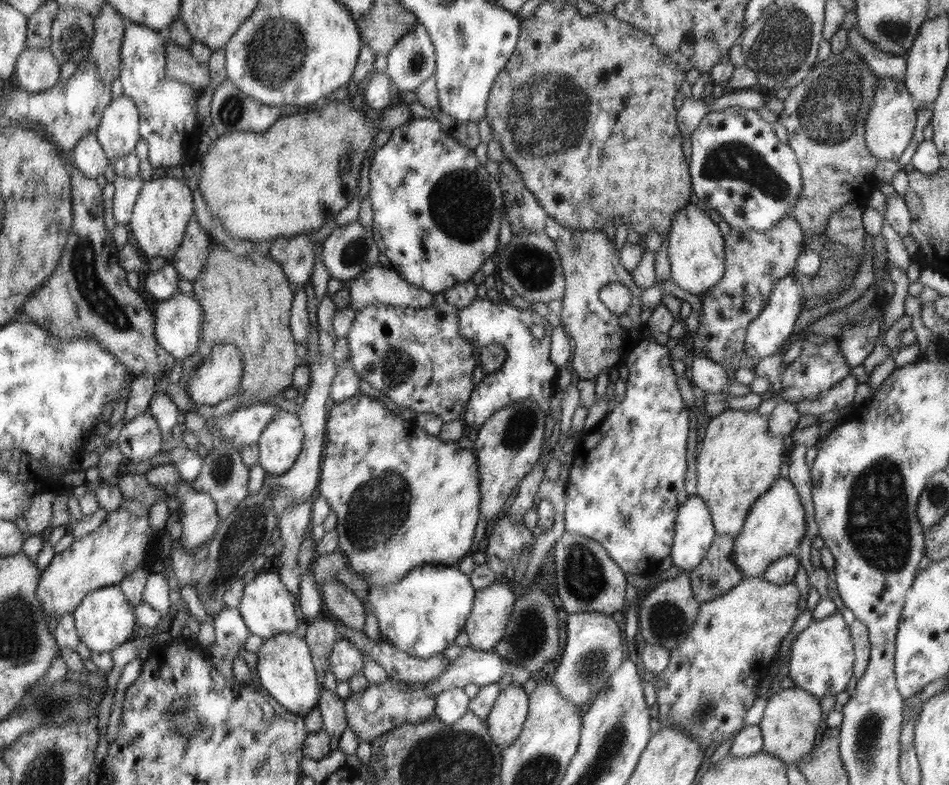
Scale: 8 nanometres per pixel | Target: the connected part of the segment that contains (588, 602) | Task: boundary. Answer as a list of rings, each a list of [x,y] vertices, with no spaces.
[[[564,533],[554,547],[556,562],[556,592],[567,614],[578,612],[613,615],[624,608],[626,578],[622,567],[610,558],[600,542],[575,533]]]

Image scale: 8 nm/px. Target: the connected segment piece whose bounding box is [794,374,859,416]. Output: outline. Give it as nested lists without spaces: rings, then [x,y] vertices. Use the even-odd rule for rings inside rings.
[[[848,375],[844,380],[841,380],[836,386],[830,388],[829,391],[822,393],[815,399],[804,399],[794,402],[797,405],[797,410],[803,414],[826,414],[830,410],[842,409],[854,401],[856,396],[856,387],[859,384],[856,377]]]

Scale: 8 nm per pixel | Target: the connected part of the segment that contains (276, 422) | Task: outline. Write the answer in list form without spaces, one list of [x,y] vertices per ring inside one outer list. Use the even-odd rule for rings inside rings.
[[[279,408],[257,440],[260,458],[257,464],[270,475],[289,473],[304,449],[305,433],[297,413]]]

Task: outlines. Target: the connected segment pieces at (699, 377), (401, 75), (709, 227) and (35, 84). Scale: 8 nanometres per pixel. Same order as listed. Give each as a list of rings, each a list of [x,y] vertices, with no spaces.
[[[694,354],[689,370],[688,376],[692,385],[701,388],[707,395],[725,390],[729,386],[730,379],[726,375],[726,368],[706,356],[696,357]]]
[[[417,23],[410,30],[410,33],[406,34],[393,47],[393,51],[387,55],[386,73],[389,78],[393,78],[399,92],[412,92],[434,74],[434,68],[437,68],[437,64],[434,64],[434,62],[437,62],[437,60],[436,56],[434,56],[433,40],[430,39],[429,32],[425,29],[425,26]]]
[[[689,203],[673,217],[669,230],[668,257],[670,257],[671,277],[682,290],[701,296],[713,289],[724,274],[724,238],[718,226],[696,205]]]
[[[25,48],[17,66],[20,88],[31,93],[44,92],[60,80],[60,67],[48,49]]]

